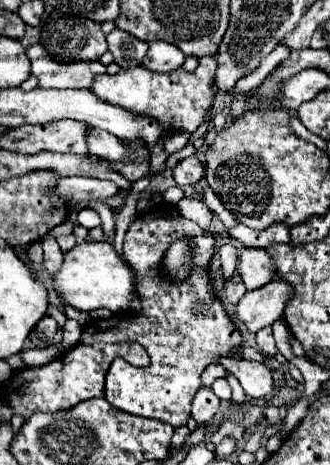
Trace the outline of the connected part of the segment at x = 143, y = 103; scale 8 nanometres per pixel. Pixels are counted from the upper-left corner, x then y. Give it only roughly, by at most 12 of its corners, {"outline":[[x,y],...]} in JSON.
{"outline":[[215,57],[193,73],[97,75],[105,103],[193,133],[215,103]]}

